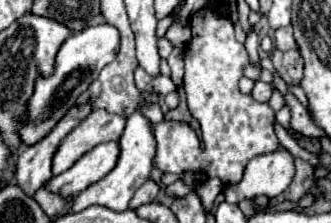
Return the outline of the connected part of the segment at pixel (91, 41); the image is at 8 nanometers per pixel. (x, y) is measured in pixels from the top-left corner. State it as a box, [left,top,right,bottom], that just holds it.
[22,24,120,146]

